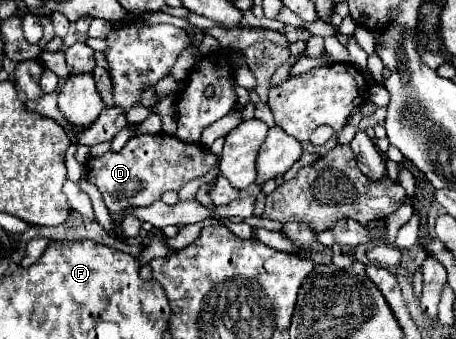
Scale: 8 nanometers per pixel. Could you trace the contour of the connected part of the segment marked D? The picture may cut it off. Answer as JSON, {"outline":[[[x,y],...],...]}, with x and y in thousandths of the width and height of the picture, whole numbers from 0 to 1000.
{"outline":[[[349,389],[336,401],[322,395],[322,401],[300,401],[300,413],[279,413],[279,425],[265,437],[265,448],[235,448],[213,472],[195,466],[191,531],[217,555],[243,637],[261,637],[265,619],[279,608],[327,608],[327,602],[336,602],[340,590],[353,584],[353,572],[362,560],[393,560],[410,531],[441,519],[441,513],[454,513],[476,484],[480,484],[480,466],[458,437],[445,437],[441,425],[414,425],[414,419],[393,413],[388,401]]]}

